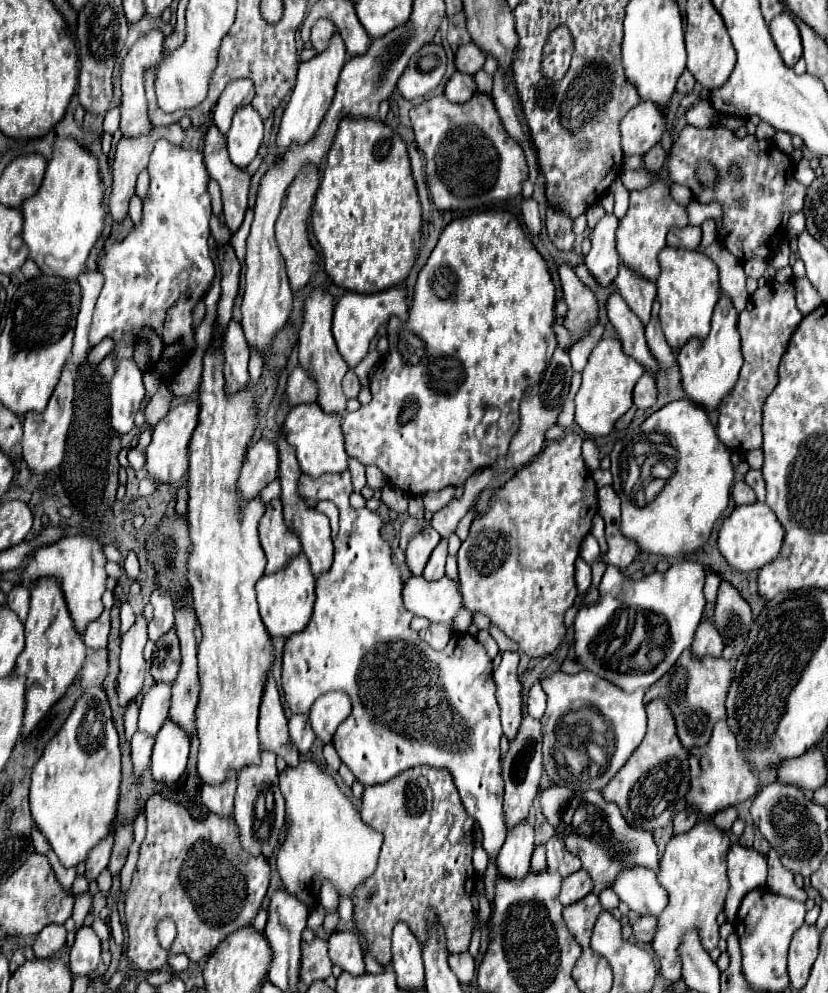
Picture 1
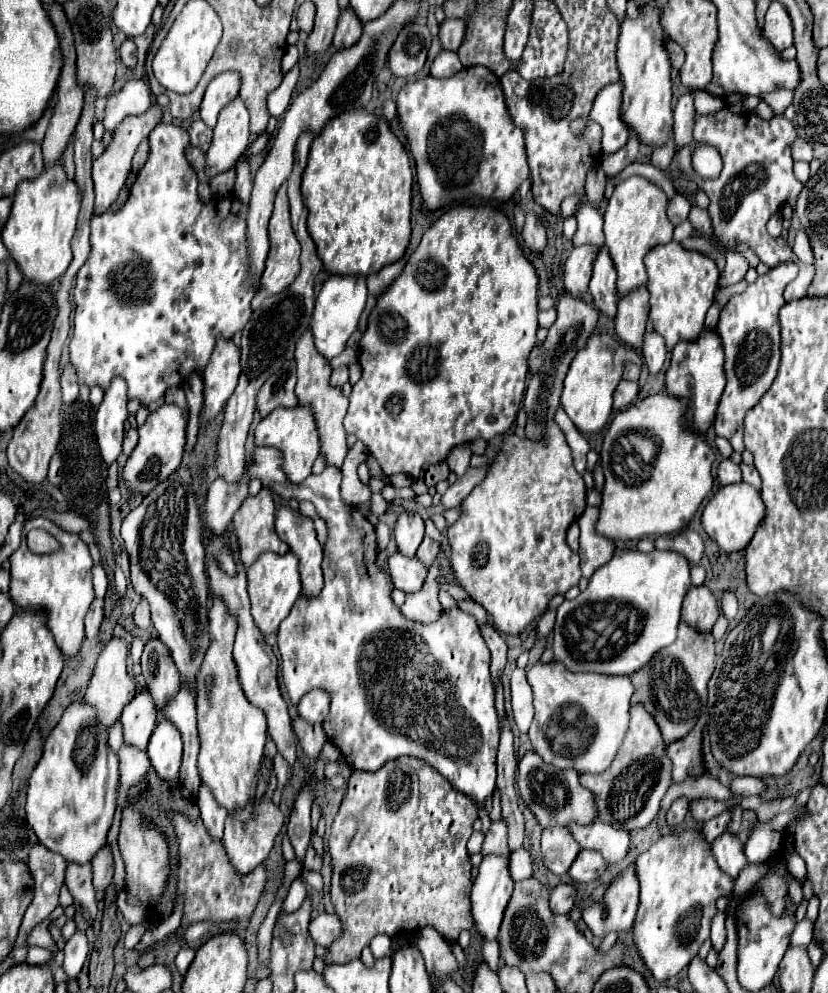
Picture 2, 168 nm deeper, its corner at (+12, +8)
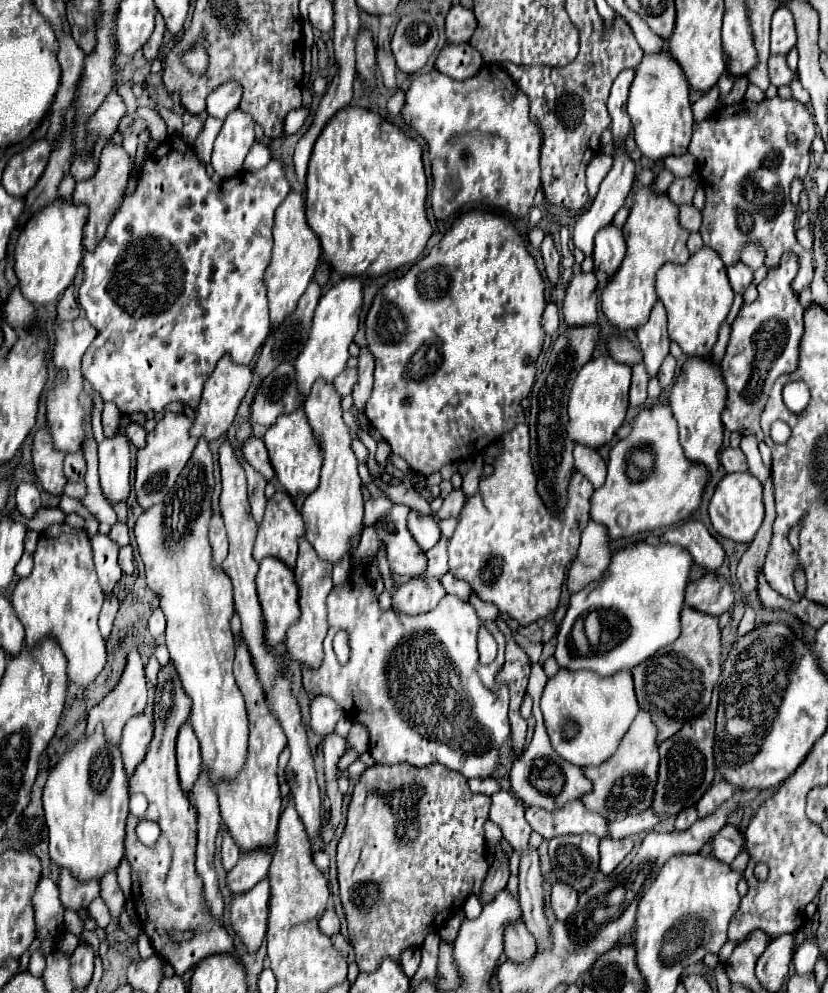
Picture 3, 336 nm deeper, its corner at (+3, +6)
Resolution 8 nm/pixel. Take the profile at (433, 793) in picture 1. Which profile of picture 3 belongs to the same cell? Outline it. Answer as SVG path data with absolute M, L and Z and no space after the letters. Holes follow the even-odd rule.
M376 764L364 770L354 786L348 820L338 840L340 898L360 972L374 972L384 958L400 962L404 950L420 948L424 938L430 932L438 932L470 894L480 892L488 872L484 838L488 810L490 798L470 792L468 780L460 772L452 772L442 764L430 764L424 768L410 764Z

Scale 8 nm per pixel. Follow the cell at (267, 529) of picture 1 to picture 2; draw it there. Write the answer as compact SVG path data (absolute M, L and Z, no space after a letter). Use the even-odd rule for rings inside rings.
M265 486L257 496L245 498L243 506L235 512L231 526L239 542L239 558L247 568L265 552L285 554L289 550L275 534L275 502L271 490Z

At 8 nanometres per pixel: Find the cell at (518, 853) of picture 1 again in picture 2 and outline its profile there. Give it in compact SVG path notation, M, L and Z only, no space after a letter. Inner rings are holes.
M501 854L483 856L471 892L475 928L483 938L487 940L497 938L503 910L511 898L511 892L513 878L509 874L509 856Z

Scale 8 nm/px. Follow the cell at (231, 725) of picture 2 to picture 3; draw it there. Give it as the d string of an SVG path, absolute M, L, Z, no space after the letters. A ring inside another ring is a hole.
M246 645L236 646L234 660L234 676L240 692L244 694L248 716L250 716L250 746L248 746L248 762L240 776L230 782L222 782L218 788L220 814L222 822L230 830L242 852L254 852L262 848L270 848L276 840L276 828L280 818L280 784L278 784L278 756L286 746L286 734L280 722L270 714L264 698L264 690L256 678L256 670L252 668L252 656L246 650Z

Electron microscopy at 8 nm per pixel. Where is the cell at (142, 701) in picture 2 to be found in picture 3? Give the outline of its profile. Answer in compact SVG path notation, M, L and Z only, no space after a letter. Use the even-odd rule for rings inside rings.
M150 710L126 722L122 740L120 740L120 752L122 752L122 760L128 776L132 776L134 768L146 756L146 748L148 748L148 742L152 740L152 732L154 732L154 724L152 724Z

